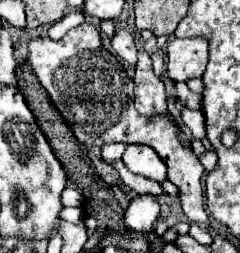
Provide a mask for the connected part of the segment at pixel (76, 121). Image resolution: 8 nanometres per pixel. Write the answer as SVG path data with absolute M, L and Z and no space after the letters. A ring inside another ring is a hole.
M82 23L70 29L60 41L52 41L48 37L30 39L26 63L32 67L52 105L60 111L82 145L102 147L106 143L120 141L128 145L152 147L166 163L170 181L180 189L180 203L186 217L204 227L210 227L208 213L204 211L204 191L200 183L204 167L200 165L198 157L180 143L178 131L168 119L146 119L138 115L134 109L132 79L126 75L120 61L102 47L96 27Z

